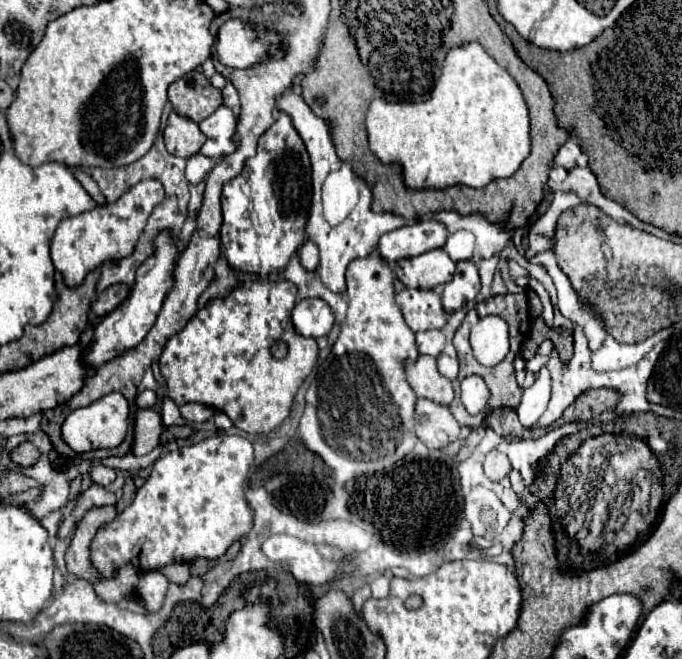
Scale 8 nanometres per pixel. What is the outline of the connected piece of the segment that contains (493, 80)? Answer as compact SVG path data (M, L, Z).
M464 42L446 52L442 72L428 98L420 102L374 98L366 120L372 152L384 164L398 162L404 170L404 182L410 188L446 188L454 184L484 188L496 178L512 176L530 154L530 118L522 92L516 80L478 42Z

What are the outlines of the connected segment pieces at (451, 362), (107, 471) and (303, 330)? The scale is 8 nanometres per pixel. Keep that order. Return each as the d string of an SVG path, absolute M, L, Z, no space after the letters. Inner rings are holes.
M440 354L438 356L438 372L442 376L446 376L448 380L456 380L456 376L458 376L458 360L450 358L446 354Z
M96 466L90 474L92 482L100 484L100 486L110 486L114 480L116 480L116 472L112 468L106 468L106 466Z
M306 298L294 306L292 324L302 336L328 336L334 326L334 312L322 298Z

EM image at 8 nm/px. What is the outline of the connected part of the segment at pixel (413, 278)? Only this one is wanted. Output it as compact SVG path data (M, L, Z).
M436 248L436 250L428 250L428 252L420 254L420 256L398 260L394 274L408 288L430 290L438 284L450 282L450 278L454 276L454 270L456 270L456 264L446 254L446 250Z

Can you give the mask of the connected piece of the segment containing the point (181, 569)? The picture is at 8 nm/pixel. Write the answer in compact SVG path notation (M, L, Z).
M174 560L172 564L166 564L166 566L158 568L158 572L162 572L168 580L178 582L178 584L184 584L184 582L190 578L188 564L186 564L186 562L180 562L180 560Z

